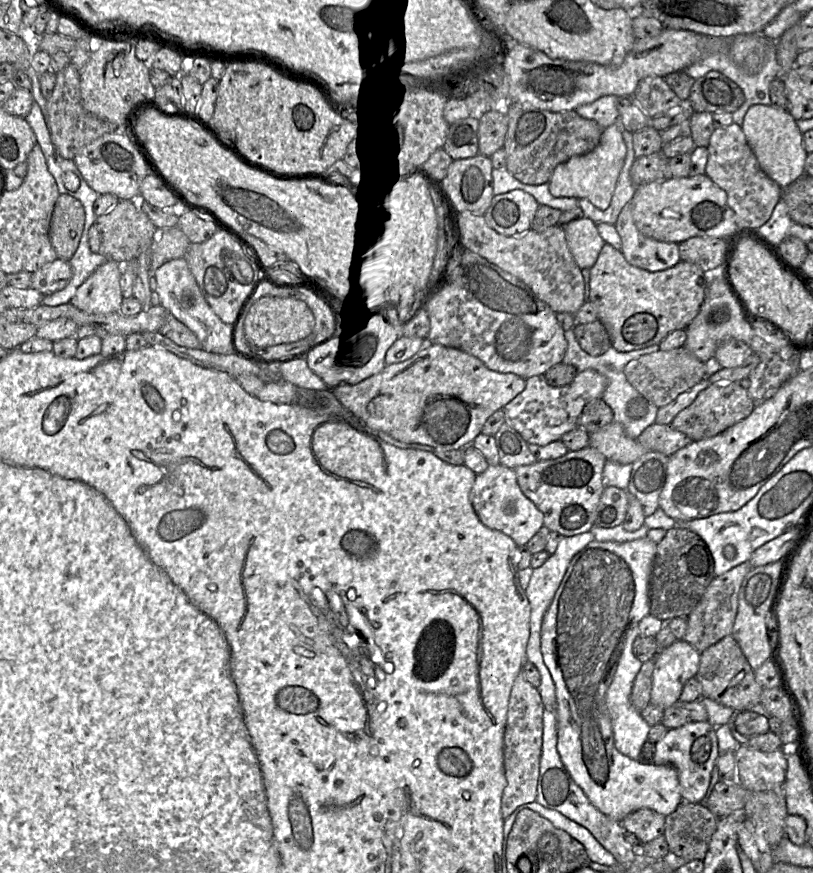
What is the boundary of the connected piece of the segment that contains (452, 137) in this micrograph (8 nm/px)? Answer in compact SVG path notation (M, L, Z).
M466 118L449 126L443 150L453 159L472 158L479 154L480 119Z

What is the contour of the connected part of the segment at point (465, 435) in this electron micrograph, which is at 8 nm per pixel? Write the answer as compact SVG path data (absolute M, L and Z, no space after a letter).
M426 344L410 359L385 366L381 372L359 383L334 383L334 396L366 426L404 443L419 443L436 450L469 446L482 432L486 420L521 393L526 379L514 373L490 370L477 357L439 344Z

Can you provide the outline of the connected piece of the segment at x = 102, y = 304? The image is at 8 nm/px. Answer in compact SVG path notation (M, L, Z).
M108 260L99 266L78 287L70 300L70 304L81 311L93 314L119 312L123 301L120 286L123 265Z

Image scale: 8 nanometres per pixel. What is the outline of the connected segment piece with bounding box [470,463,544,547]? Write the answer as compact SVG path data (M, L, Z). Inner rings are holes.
M502 464L489 465L482 473L476 475L471 493L471 503L480 521L490 529L498 530L508 535L518 547L526 543L538 532L544 524L543 513L522 492L517 481L515 469Z

